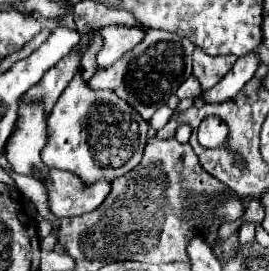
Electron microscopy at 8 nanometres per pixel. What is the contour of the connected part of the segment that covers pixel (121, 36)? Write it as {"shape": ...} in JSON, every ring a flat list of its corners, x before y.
{"shape":[[111,25,99,31,103,37,103,47,97,53,97,69,107,69,117,61,123,53,133,49,141,37,145,37,145,31,139,27,121,27,121,25]]}

